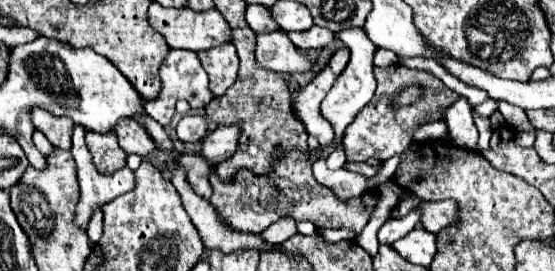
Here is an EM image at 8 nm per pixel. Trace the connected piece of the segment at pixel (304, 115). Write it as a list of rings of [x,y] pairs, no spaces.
[[[337,50],[333,54],[333,58],[329,60],[329,64],[325,66],[323,72],[317,74],[315,80],[311,80],[305,88],[301,88],[299,92],[295,92],[295,108],[297,108],[297,120],[305,126],[305,130],[315,136],[319,142],[318,149],[322,150],[329,146],[329,142],[333,140],[333,126],[331,124],[321,124],[321,100],[325,98],[325,94],[331,90],[333,82],[337,80],[337,76],[345,70],[349,62],[349,50]]]

